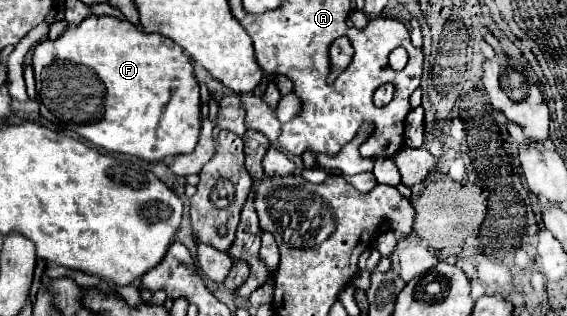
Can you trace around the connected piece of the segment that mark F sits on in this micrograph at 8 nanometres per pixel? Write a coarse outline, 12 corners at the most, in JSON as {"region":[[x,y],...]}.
{"region":[[128,20],[38,42],[40,114],[148,162],[200,136],[192,60]]}

